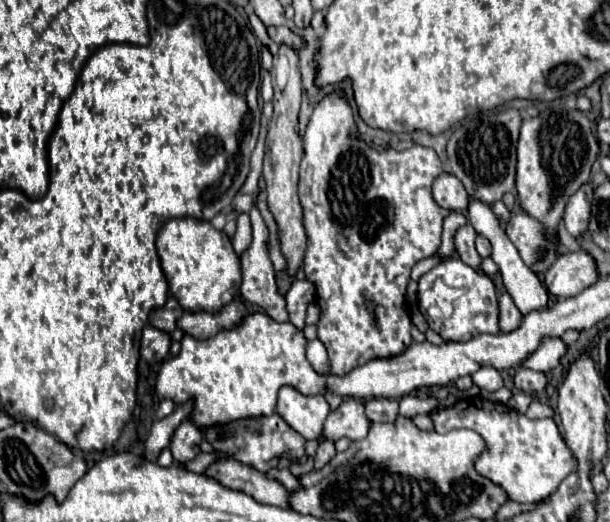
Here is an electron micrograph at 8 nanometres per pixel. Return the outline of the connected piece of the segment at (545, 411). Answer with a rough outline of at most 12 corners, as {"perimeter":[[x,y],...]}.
{"perimeter":[[534,401],[525,413],[533,418],[550,418],[553,409]]}

